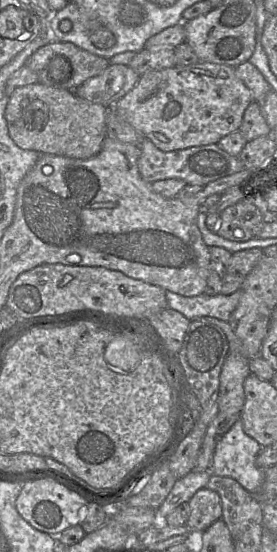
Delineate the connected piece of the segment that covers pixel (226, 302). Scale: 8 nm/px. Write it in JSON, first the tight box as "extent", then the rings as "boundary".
{"extent":[166,288,241,321],"boundary":[[[241,288],[231,295],[218,294],[216,296],[207,296],[201,294],[194,297],[186,297],[166,291],[168,306],[191,321],[204,316],[229,321],[232,313],[238,306],[241,295]]]}

